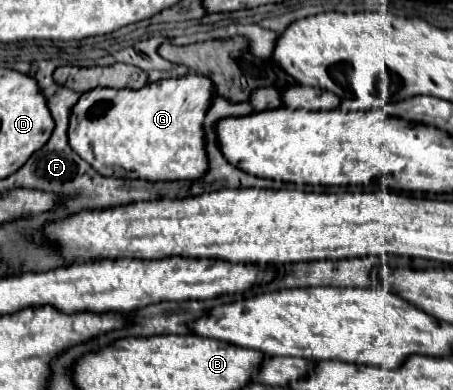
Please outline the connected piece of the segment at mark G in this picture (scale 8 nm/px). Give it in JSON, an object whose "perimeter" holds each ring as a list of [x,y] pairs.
{"perimeter":[[[187,74],[181,78],[159,80],[141,90],[111,90],[95,88],[79,98],[71,112],[69,144],[89,162],[101,176],[111,178],[141,178],[149,182],[197,180],[207,174],[207,150],[203,148],[203,118],[215,98],[215,86],[207,76]]]}

